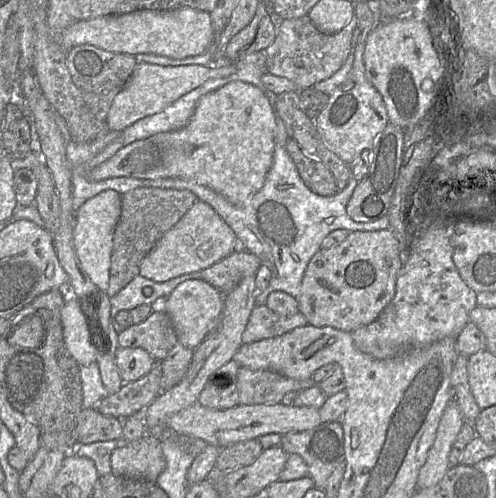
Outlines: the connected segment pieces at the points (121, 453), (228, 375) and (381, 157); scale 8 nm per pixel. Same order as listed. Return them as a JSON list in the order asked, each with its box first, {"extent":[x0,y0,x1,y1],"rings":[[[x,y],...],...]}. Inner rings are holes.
[{"extent":[110,435,166,482],"rings":[[[153,435],[126,442],[115,448],[110,458],[112,473],[156,482],[166,467],[161,440]]]},{"extent":[197,359,240,409],"rings":[[[232,359],[211,374],[197,403],[211,409],[228,409],[237,406],[239,395],[236,375],[240,367],[240,364]]]},{"extent":[346,121,404,222],"rings":[[[389,121],[384,130],[375,137],[372,147],[372,161],[368,172],[362,180],[358,181],[358,184],[346,206],[346,212],[352,220],[356,222],[373,222],[388,214],[402,164],[403,142],[404,129]]]}]

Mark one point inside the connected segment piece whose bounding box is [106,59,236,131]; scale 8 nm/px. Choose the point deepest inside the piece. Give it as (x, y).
(151, 88)

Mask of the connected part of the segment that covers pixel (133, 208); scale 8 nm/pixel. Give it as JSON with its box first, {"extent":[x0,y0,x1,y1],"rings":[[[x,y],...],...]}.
{"extent":[105,187,197,298],"rings":[[[142,187],[121,195],[121,215],[114,231],[109,286],[105,292],[109,298],[139,275],[142,260],[161,237],[180,221],[196,200],[197,196],[193,192],[172,188]]]}

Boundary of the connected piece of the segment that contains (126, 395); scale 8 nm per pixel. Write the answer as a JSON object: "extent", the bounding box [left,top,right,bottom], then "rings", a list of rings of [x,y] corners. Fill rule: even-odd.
{"extent":[94,362,162,418],"rings":[[[155,362],[148,374],[136,381],[123,383],[117,393],[108,394],[94,408],[101,414],[117,418],[126,418],[144,411],[162,392],[161,377],[161,366]]]}

